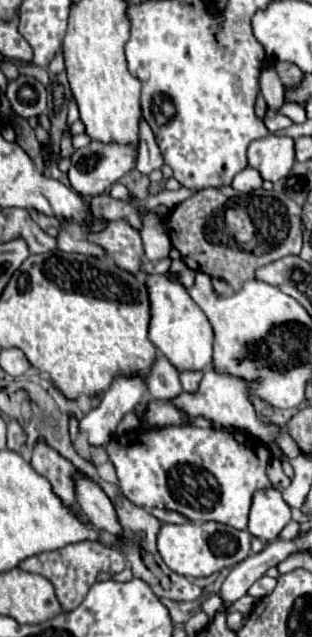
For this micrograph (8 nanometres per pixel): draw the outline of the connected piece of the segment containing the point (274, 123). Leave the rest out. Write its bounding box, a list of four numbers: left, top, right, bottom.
[265,111,291,133]

